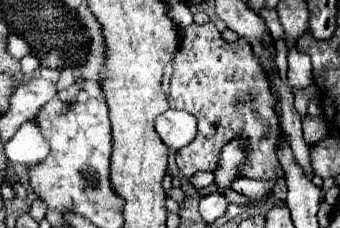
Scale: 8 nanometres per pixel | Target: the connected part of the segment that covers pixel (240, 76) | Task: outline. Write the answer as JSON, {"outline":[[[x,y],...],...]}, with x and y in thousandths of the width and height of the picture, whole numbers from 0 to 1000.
{"outline":[[[626,96],[615,105],[556,105],[544,123],[544,175],[509,263],[509,342],[503,342],[503,412],[497,412],[497,465],[503,474],[526,474],[544,491],[562,491],[579,518],[579,596],[574,614],[532,649],[521,667],[521,728],[532,746],[538,772],[568,772],[585,746],[632,746],[632,711],[644,684],[644,640],[656,640],[656,623],[679,614],[685,596],[721,596],[732,605],[732,693],[715,719],[715,763],[726,781],[750,781],[750,789],[797,789],[797,781],[826,781],[826,728],[821,702],[809,693],[809,640],[815,614],[826,596],[821,570],[821,500],[809,482],[809,430],[797,412],[779,307],[762,298],[762,263],[750,254],[738,202],[709,167],[703,184],[662,184],[644,149],[644,132],[632,123]]]}

